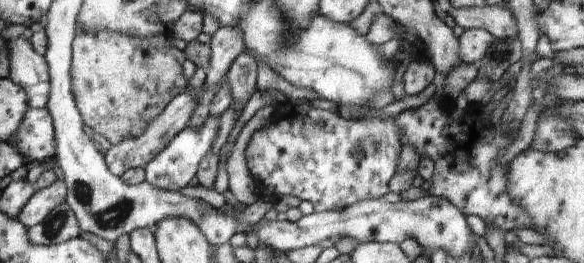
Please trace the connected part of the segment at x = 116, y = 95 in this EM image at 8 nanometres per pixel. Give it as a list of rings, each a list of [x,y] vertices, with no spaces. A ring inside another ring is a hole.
[[[80,30],[74,43],[73,79],[76,99],[80,110],[87,120],[87,125],[94,132],[100,132],[107,137],[113,145],[119,145],[129,137],[139,137],[143,134],[149,123],[157,119],[171,104],[176,95],[185,92],[185,77],[183,77],[183,50],[167,41],[167,35],[153,35],[135,40],[133,35],[123,35],[119,31],[84,31]]]

